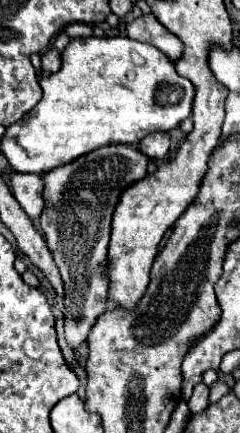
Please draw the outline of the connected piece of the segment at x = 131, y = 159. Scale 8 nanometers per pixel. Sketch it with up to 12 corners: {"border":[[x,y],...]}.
{"border":[[111,145],[49,171],[41,229],[65,281],[65,337],[107,305],[119,193],[149,159]]}

